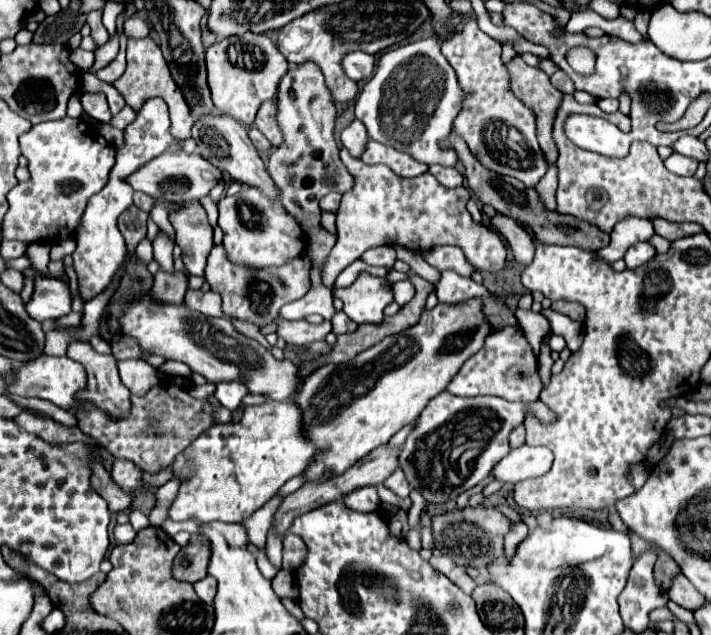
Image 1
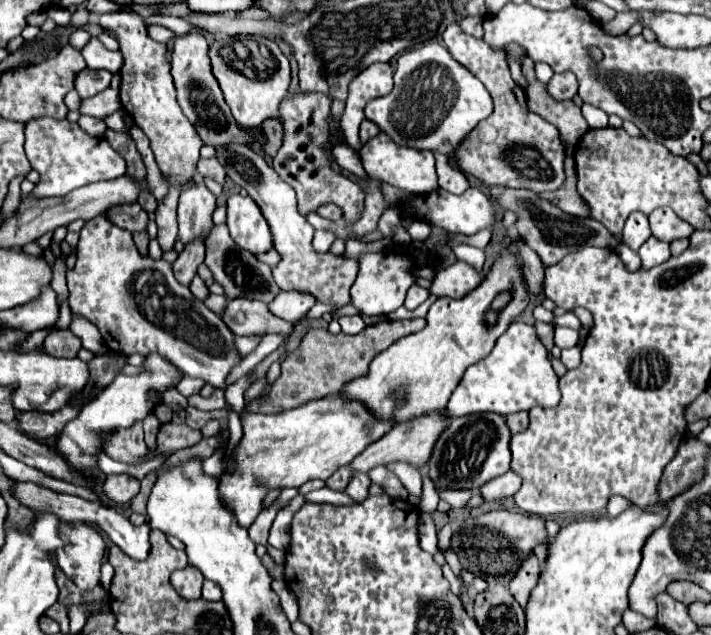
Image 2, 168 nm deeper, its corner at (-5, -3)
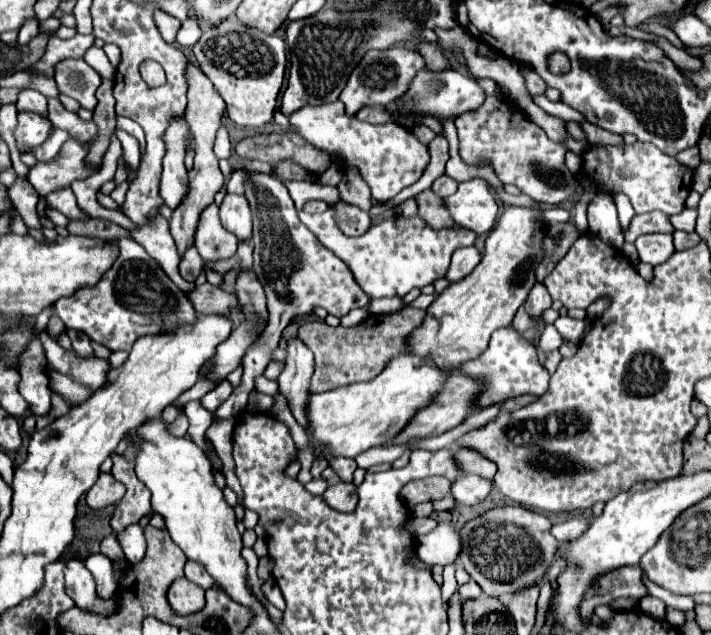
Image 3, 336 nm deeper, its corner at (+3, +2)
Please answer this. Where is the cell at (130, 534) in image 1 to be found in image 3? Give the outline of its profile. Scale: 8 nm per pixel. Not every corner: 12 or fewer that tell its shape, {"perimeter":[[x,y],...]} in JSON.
{"perimeter":[[138,524],[120,532],[118,540],[132,566],[146,554],[146,538]]}

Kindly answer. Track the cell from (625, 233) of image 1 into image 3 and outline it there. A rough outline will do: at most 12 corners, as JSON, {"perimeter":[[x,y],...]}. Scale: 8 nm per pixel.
{"perimeter":[[616,194],[618,208],[622,228],[628,228],[636,214],[626,194]]}

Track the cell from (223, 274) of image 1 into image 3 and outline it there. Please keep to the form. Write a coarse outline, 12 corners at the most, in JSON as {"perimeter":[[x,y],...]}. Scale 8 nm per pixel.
{"perimeter":[[216,204],[202,210],[194,246],[202,260],[234,256]]}

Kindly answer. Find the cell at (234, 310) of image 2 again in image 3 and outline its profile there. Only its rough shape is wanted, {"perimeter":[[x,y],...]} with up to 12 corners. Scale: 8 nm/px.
{"perimeter":[[212,284],[184,292],[196,312],[230,316],[236,308],[234,294]]}

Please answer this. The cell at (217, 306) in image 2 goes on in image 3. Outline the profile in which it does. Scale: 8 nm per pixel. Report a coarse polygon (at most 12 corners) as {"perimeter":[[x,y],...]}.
{"perimeter":[[168,220],[134,228],[130,236],[160,264],[180,288],[194,288],[178,274],[180,256]]}

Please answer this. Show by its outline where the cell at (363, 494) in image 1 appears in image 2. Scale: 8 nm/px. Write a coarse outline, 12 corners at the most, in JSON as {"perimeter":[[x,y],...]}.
{"perimeter":[[364,473],[352,477],[346,493],[356,503],[366,501],[370,477]]}

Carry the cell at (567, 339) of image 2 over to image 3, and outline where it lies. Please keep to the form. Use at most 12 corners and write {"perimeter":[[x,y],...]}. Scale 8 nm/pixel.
{"perimeter":[[560,316],[554,326],[564,340],[578,344],[590,320]]}

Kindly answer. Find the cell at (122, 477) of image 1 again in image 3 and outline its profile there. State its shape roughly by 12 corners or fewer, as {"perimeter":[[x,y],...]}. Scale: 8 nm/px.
{"perimeter":[[100,474],[86,494],[94,510],[116,504],[124,484]]}

